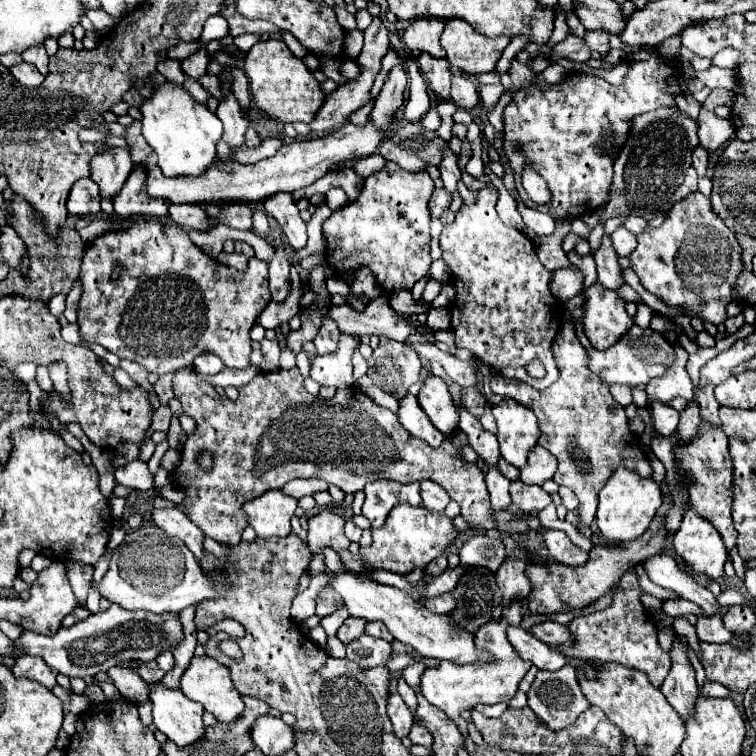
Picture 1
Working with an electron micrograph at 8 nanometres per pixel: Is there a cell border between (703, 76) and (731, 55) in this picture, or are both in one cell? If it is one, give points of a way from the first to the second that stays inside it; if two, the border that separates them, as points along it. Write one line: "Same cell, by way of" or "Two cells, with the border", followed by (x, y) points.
Two cells, with the border (711, 64), (713, 66), (717, 66), (717, 68), (729, 70), (734, 69)

